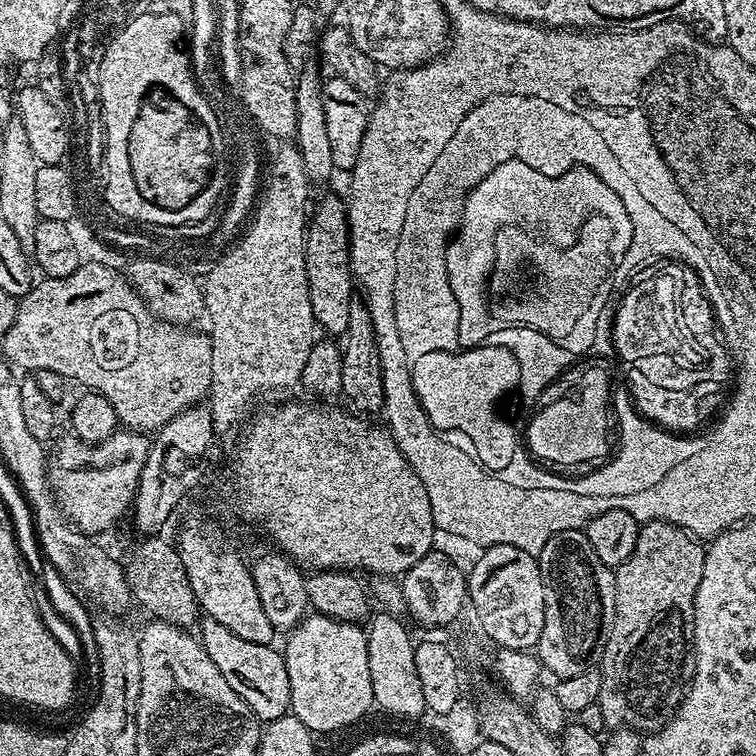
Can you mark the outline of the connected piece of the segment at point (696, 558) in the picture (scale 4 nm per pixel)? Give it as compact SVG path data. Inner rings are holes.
M665 520L641 523L638 546L634 554L614 571L614 618L612 631L604 642L598 671L602 676L602 690L598 703L612 730L631 730L651 734L660 731L674 715L684 699L696 669L696 653L692 647L694 626L694 598L698 582L702 582L705 545L685 528Z

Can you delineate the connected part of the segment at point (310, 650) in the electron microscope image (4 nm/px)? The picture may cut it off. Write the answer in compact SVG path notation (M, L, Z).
M309 614L287 633L282 647L290 674L291 715L297 716L313 734L336 732L360 720L373 707L370 662L366 654L368 633L359 624L329 616Z

